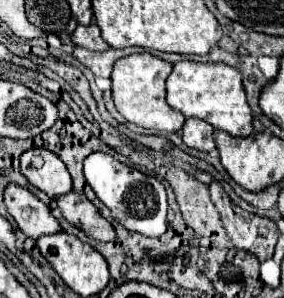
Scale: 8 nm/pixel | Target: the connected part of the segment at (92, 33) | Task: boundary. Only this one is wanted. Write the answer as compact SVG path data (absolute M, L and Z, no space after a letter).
M95 23L87 25L87 27L77 27L73 33L71 33L71 41L79 47L85 47L85 49L91 49L91 51L105 51L109 49L109 45L103 41L101 37L101 31Z

